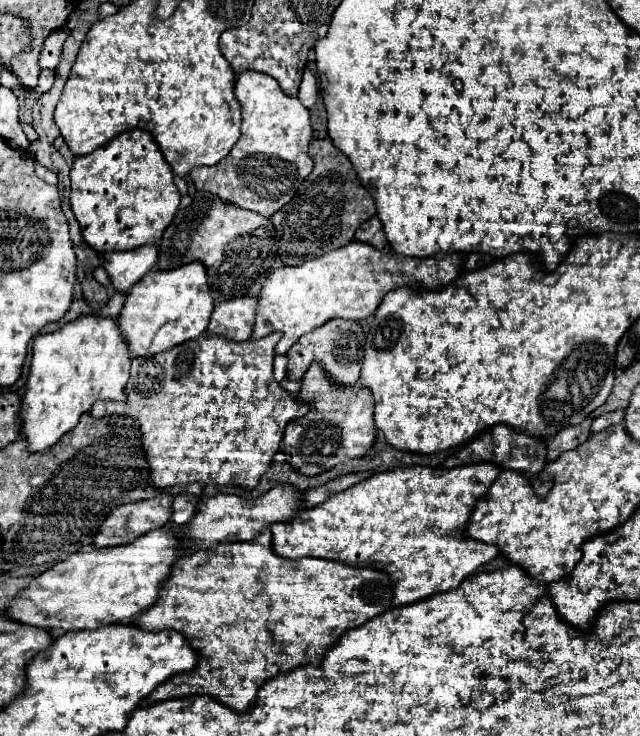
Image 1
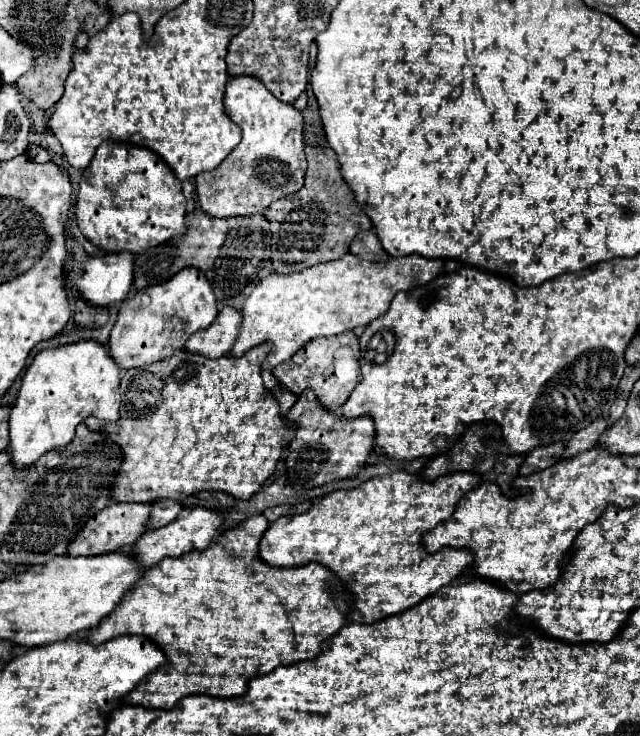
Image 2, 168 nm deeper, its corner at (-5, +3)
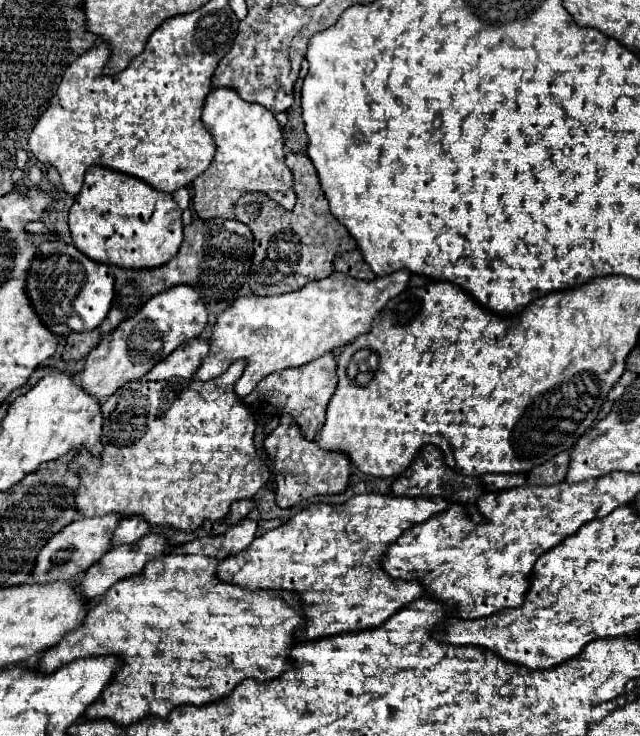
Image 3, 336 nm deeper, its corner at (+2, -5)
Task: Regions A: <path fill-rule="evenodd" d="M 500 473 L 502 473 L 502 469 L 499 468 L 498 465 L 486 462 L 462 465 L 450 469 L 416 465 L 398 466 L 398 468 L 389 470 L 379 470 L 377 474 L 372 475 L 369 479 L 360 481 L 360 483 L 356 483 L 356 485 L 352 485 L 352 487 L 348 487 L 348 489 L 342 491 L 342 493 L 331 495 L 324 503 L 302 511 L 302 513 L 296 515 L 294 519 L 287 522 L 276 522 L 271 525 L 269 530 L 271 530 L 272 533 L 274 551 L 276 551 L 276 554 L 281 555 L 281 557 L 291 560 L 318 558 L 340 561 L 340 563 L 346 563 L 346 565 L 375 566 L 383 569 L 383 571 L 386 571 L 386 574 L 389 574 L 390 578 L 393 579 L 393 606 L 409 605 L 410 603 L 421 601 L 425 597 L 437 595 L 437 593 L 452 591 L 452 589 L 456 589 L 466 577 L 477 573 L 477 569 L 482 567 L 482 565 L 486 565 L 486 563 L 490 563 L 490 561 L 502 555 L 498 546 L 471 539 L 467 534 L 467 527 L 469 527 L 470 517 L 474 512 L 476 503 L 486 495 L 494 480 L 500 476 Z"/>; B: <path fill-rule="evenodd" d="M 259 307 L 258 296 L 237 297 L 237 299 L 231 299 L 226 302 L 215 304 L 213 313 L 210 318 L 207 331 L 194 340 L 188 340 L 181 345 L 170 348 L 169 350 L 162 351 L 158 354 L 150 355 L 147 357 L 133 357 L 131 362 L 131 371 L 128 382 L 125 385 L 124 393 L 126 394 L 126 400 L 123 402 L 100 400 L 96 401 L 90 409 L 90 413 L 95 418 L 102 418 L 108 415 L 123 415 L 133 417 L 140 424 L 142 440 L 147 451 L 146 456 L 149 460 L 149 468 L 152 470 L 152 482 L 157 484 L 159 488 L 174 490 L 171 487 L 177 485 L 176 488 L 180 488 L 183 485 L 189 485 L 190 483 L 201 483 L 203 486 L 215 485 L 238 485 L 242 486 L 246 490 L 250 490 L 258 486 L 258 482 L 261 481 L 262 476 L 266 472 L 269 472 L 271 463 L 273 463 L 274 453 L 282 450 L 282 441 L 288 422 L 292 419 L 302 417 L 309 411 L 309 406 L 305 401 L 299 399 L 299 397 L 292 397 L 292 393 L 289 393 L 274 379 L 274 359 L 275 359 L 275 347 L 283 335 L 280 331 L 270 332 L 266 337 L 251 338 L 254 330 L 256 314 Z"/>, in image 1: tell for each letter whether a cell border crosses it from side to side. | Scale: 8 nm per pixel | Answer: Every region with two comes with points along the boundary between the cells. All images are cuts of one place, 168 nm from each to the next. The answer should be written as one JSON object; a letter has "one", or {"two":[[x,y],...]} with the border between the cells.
{"A":"one","B":{"two":[[204,332],[209,335],[222,334],[227,338],[237,341],[251,338]]}}

